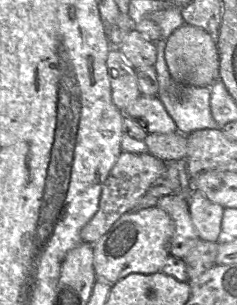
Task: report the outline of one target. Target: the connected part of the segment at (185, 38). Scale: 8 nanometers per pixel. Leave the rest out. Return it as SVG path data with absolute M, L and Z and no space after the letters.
M184 23L166 39L165 60L174 81L168 87L171 96L179 99L182 87L212 87L219 79L219 54L217 42L201 27Z

